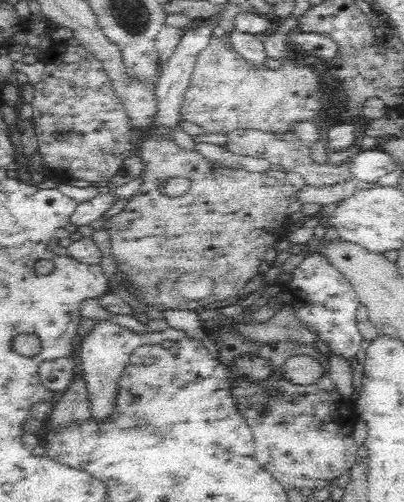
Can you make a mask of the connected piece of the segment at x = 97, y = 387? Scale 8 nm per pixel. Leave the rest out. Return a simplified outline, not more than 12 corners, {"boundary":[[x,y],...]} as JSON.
{"boundary":[[96,322],[76,354],[90,419],[115,414],[120,378],[146,344],[187,337]]}

